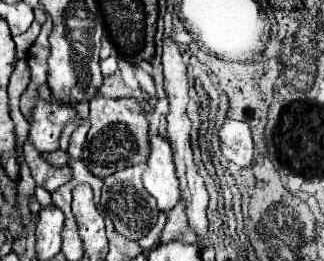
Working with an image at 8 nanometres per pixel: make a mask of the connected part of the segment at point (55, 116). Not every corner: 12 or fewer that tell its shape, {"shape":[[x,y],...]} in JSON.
{"shape":[[37,101],[27,141],[37,151],[57,151],[59,135],[75,111]]}

